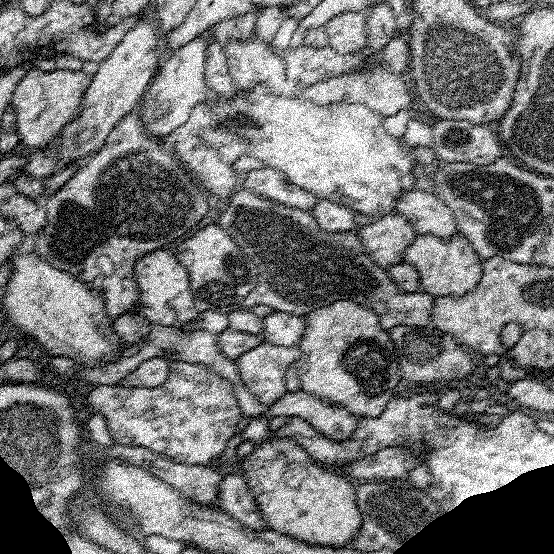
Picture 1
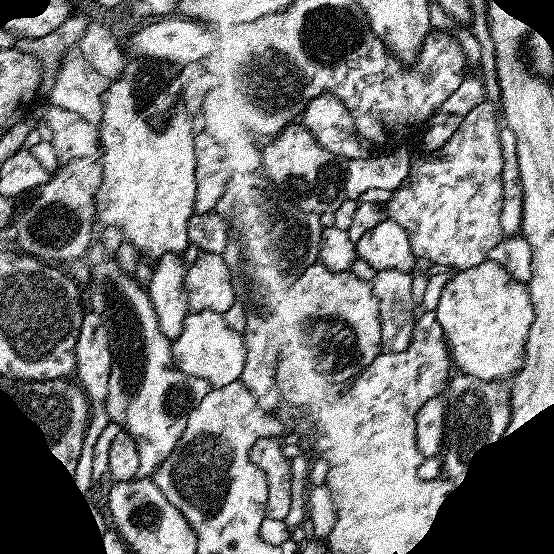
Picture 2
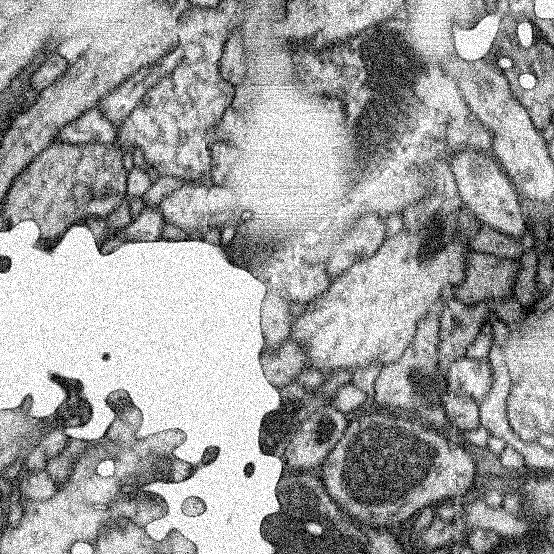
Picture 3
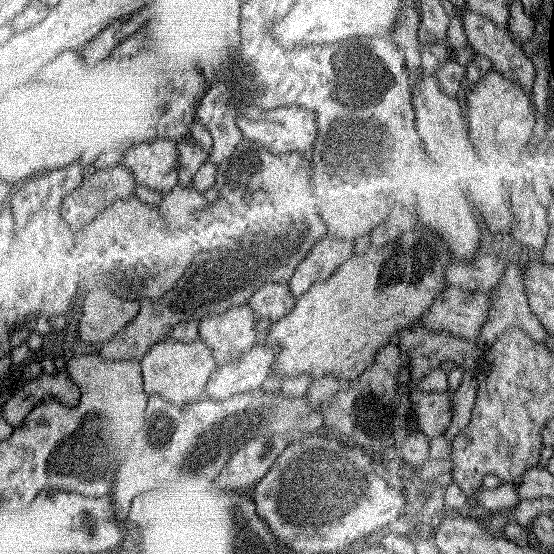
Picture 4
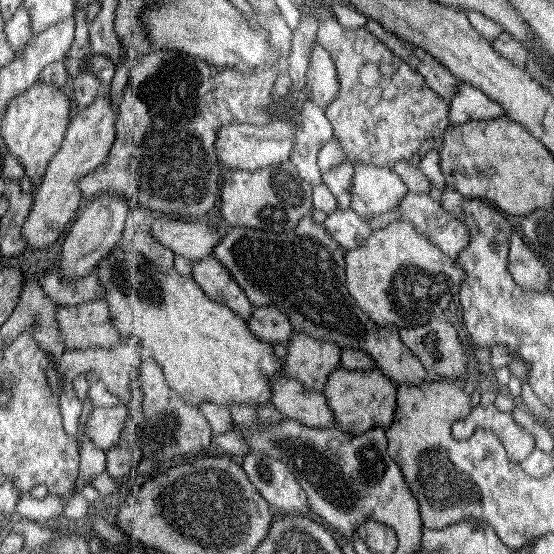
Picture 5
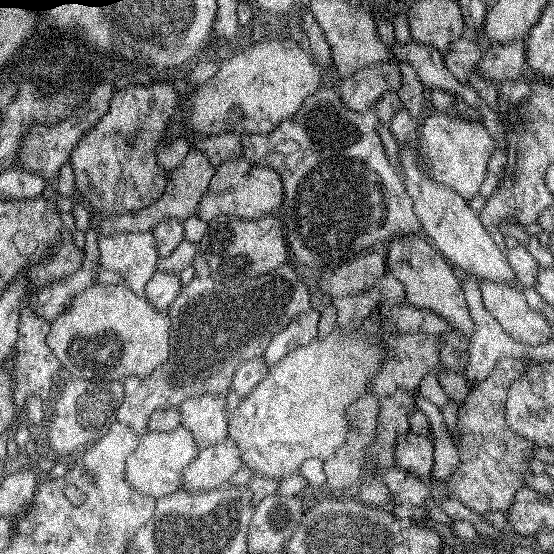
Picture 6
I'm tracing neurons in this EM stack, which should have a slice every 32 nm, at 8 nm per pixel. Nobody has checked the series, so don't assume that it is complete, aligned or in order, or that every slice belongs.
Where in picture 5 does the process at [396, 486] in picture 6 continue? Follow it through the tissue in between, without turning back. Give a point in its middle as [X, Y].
[120, 460]

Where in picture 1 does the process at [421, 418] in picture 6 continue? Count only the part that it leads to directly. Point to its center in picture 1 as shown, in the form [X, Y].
[317, 36]

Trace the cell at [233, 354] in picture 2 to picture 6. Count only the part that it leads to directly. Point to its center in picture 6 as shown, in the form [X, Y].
[155, 469]

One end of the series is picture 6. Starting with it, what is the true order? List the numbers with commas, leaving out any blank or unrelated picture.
6, 1, 3, 5, 4, 2

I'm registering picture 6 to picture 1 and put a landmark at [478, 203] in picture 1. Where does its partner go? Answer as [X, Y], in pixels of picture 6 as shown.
[209, 515]

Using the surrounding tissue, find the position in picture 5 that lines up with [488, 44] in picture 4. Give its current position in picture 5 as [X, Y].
[46, 52]

